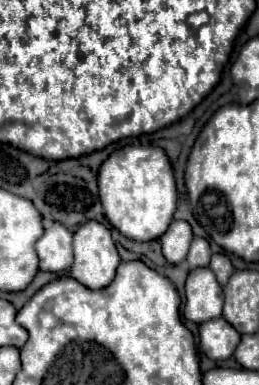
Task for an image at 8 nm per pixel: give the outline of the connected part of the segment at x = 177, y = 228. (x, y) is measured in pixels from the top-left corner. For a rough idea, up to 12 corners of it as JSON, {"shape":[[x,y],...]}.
{"shape":[[173,220],[159,238],[169,264],[185,260],[193,232],[189,222]]}

